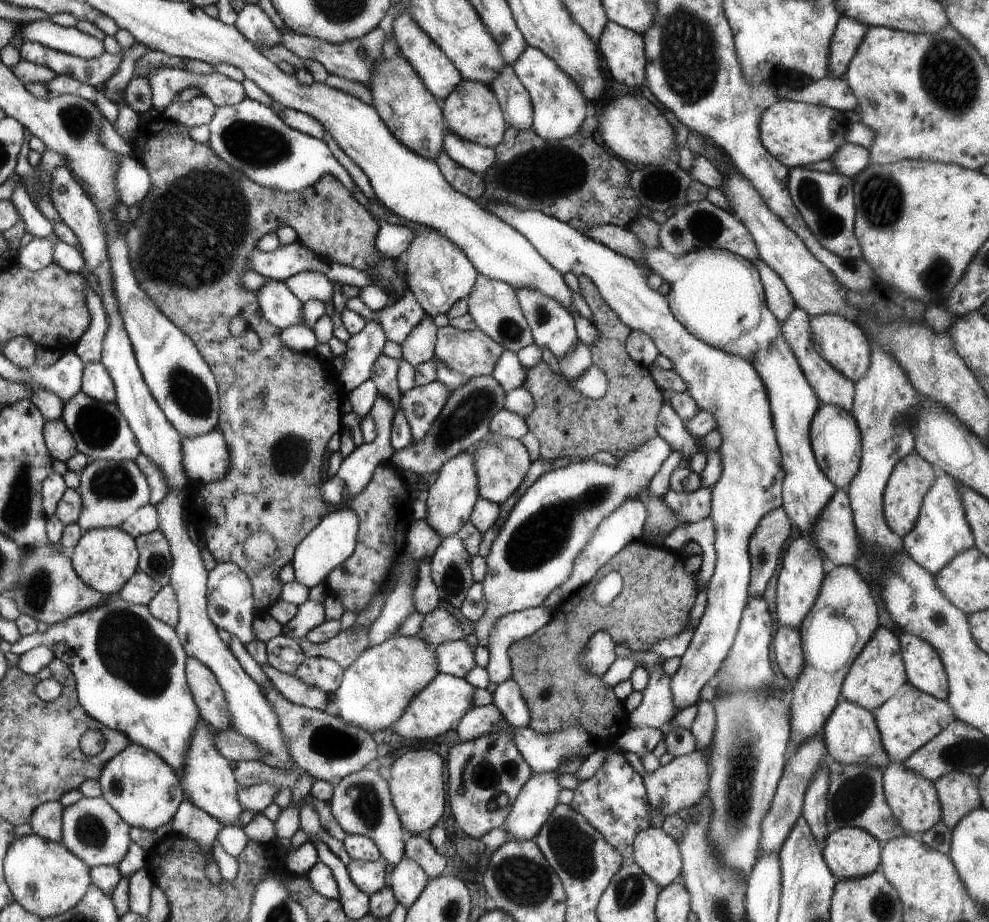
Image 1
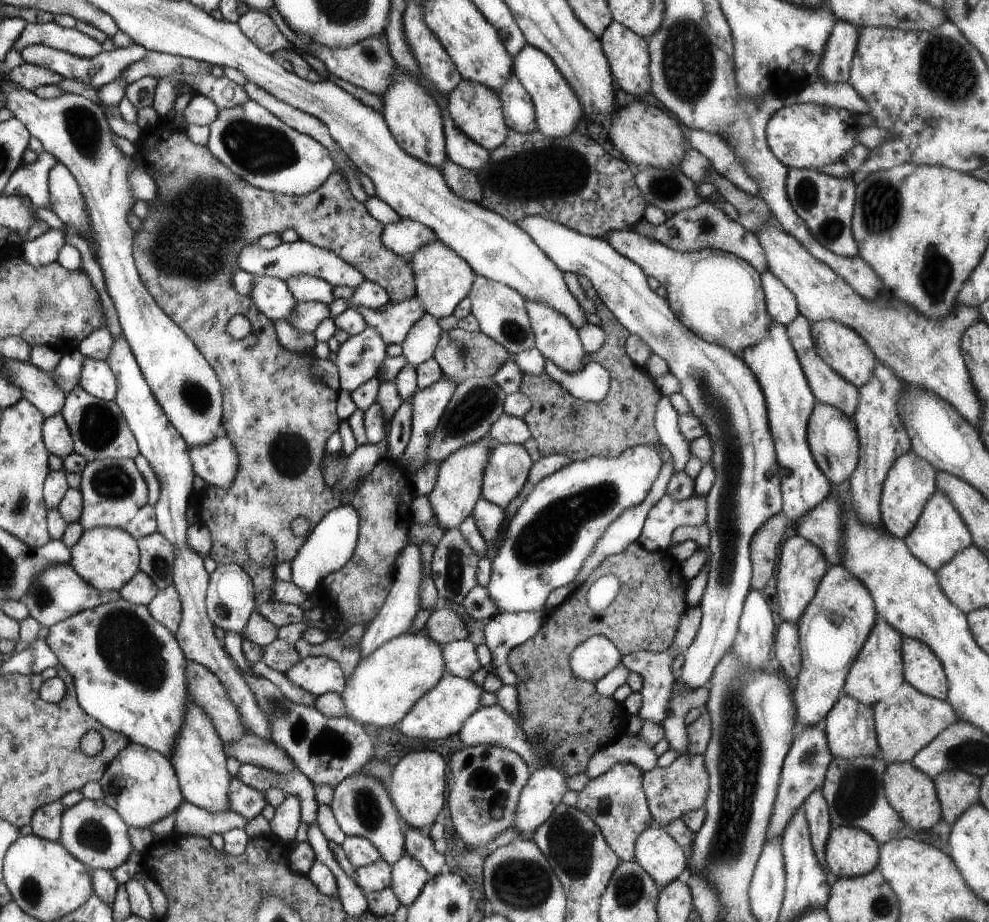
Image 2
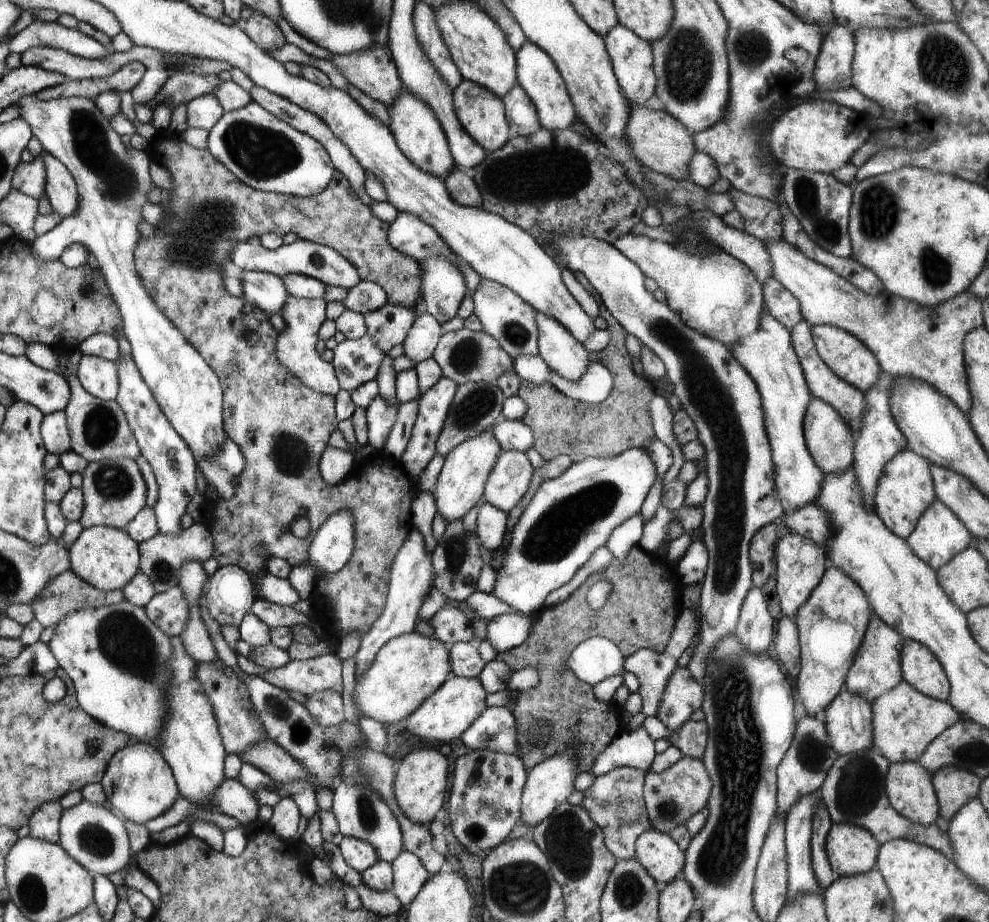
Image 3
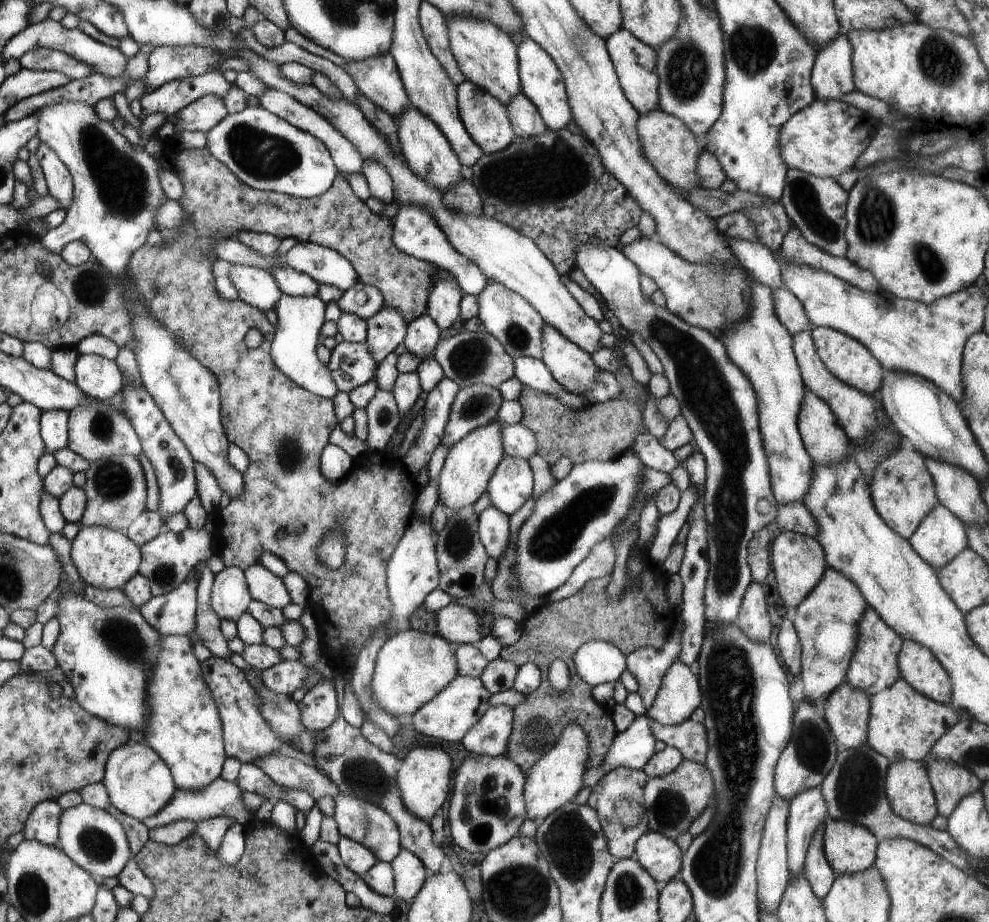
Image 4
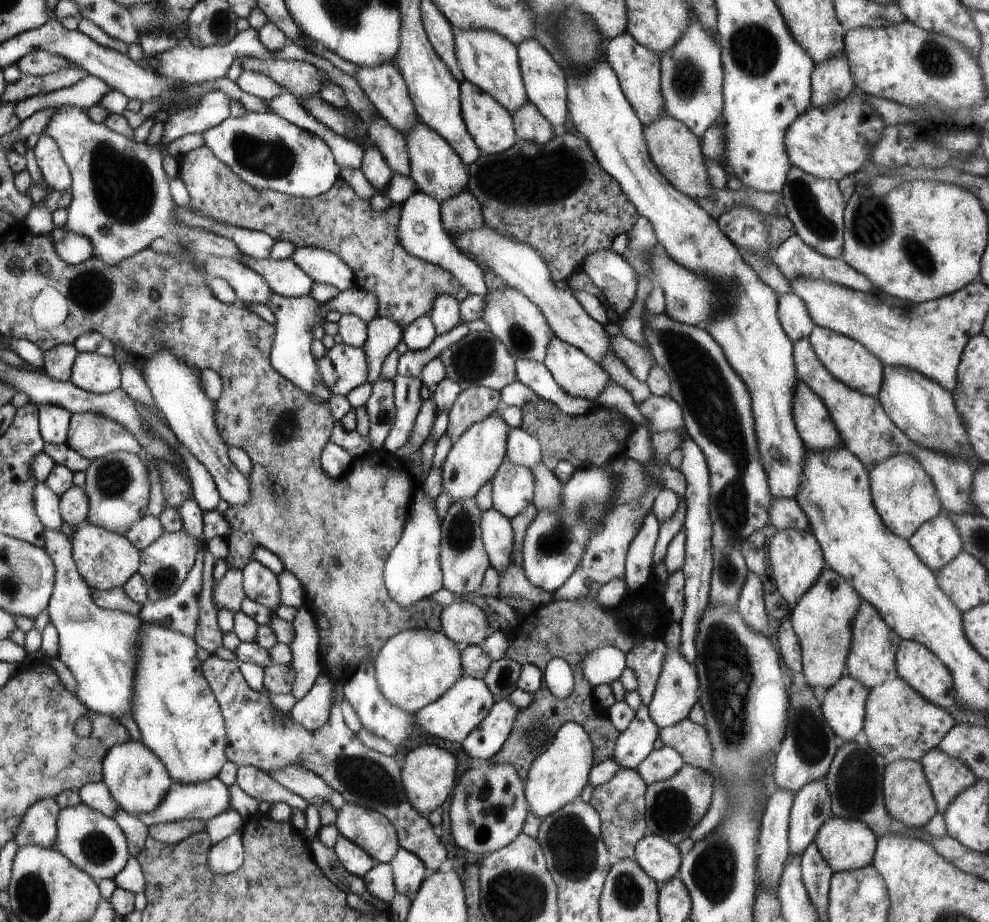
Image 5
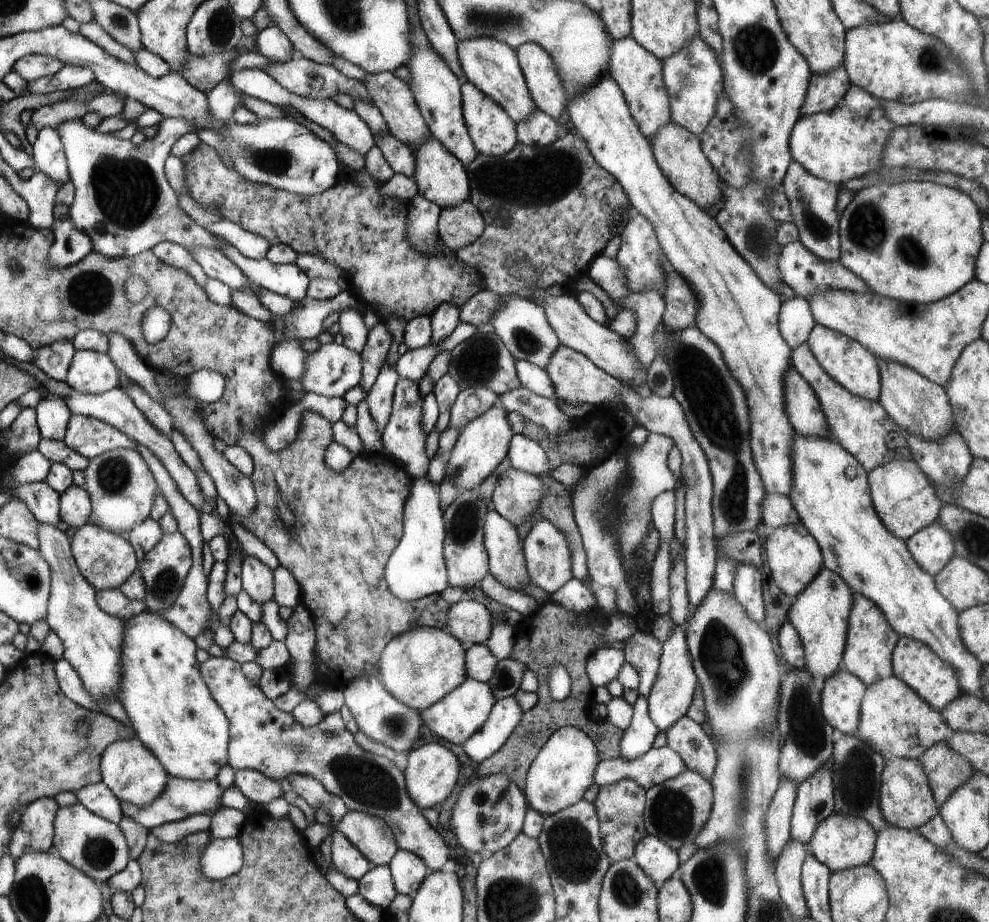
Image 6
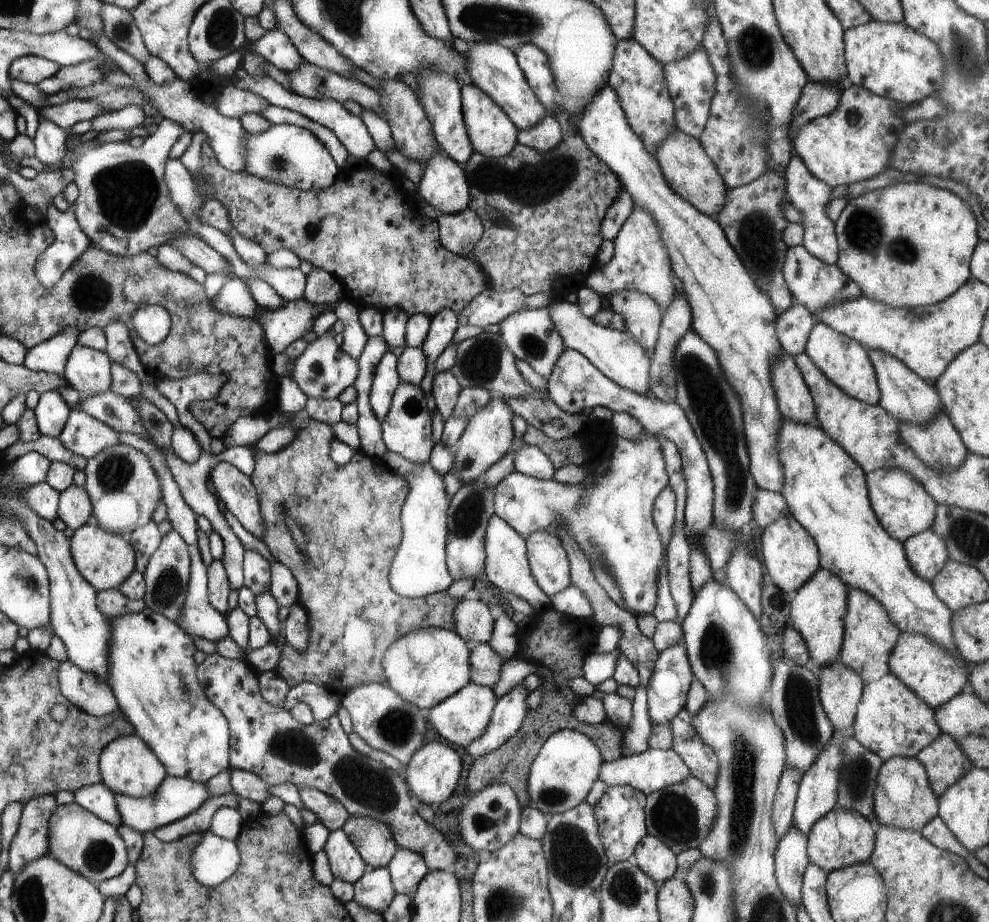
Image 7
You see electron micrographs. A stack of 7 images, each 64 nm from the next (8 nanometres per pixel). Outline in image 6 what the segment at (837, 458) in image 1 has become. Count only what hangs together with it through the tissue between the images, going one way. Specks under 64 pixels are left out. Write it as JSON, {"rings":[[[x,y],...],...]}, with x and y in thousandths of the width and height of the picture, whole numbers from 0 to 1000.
{"rings":[[[802,397],[794,403],[794,449],[800,458],[802,466],[812,473],[828,473],[838,475],[838,464],[834,458],[834,449],[826,434],[822,421],[804,403]]]}

